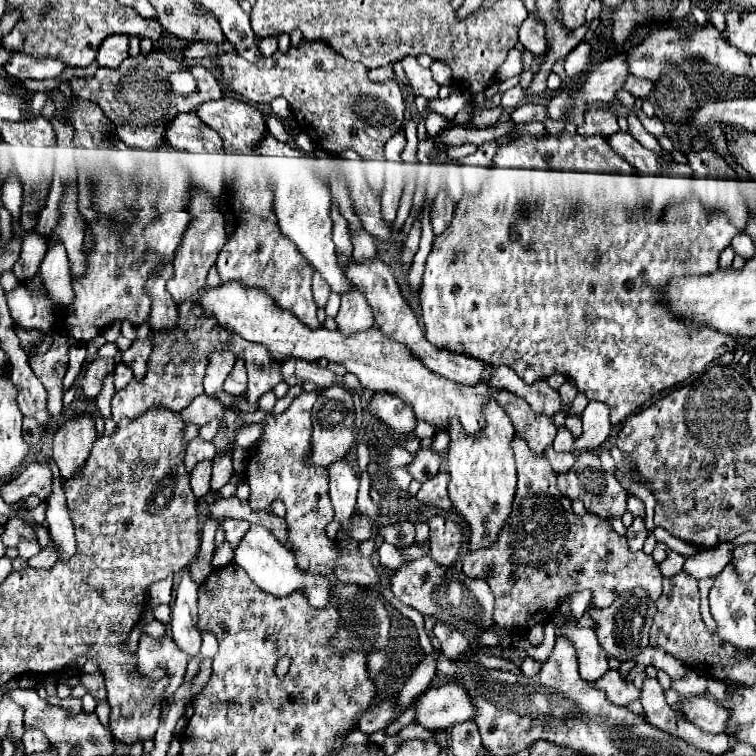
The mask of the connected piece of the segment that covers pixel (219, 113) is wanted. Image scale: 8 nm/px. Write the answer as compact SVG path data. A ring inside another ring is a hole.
M233 96L201 104L197 116L221 136L223 150L227 154L255 154L255 144L259 144L259 140L263 140L263 132L267 132L265 114L255 106L251 106L249 102L243 102Z

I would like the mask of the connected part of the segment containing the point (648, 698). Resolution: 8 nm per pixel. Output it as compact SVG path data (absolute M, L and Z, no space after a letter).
M645 678L641 690L641 702L645 710L645 718L655 728L675 734L677 732L677 714L665 700L665 690L657 678Z

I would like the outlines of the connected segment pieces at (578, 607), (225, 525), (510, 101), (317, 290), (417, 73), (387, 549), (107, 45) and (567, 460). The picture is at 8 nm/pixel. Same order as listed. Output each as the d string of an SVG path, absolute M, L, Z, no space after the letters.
M583 590L583 592L571 596L571 612L573 612L575 620L579 620L585 614L589 602L591 602L591 592L589 590Z
M223 518L223 520L221 520L221 528L225 530L227 542L229 542L231 546L235 546L235 544L243 538L243 534L247 532L249 522L247 522L247 520L235 520L235 518Z
M517 84L517 86L509 88L509 90L503 94L501 104L503 104L503 108L515 108L517 104L521 104L521 102L523 102L523 98L525 98L525 90Z
M315 271L312 276L312 292L317 306L325 306L325 304L327 304L331 290L329 285L317 271Z
M405 56L401 60L401 64L403 64L403 70L405 70L407 78L409 78L411 92L415 96L423 96L427 100L437 98L437 92L439 92L441 86L431 78L431 70L429 68L419 66L419 62L415 58L411 58L411 56Z
M384 542L378 549L380 563L394 570L405 562L404 557L399 553L399 549L392 544Z
M115 34L107 36L107 40L103 40L103 44L99 46L97 62L99 66L105 68L117 68L127 56L129 56L129 36Z
M553 446L547 448L543 454L545 454L545 458L549 460L549 464L551 464L551 468L555 472L567 472L575 462L575 454L573 452L555 452Z

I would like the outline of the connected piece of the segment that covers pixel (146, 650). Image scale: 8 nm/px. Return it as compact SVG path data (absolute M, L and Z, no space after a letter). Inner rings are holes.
M149 634L141 636L137 646L139 670L153 680L169 676L169 686L165 690L163 702L181 686L187 662L187 656L183 656L183 652L177 648L175 640L169 634L163 634L161 638L153 638Z

